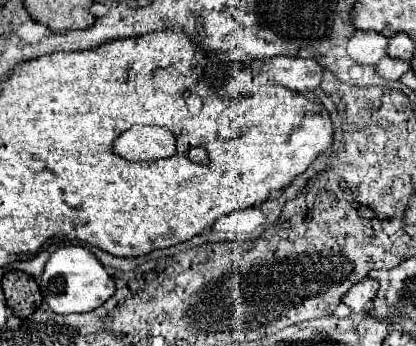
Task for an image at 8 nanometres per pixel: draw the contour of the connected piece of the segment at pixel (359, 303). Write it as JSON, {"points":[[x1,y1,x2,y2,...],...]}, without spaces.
{"points":[[363,278,361,282,353,284,349,292,343,296,343,304,347,304,353,312,363,312,367,304,377,296,377,280,373,278]]}

